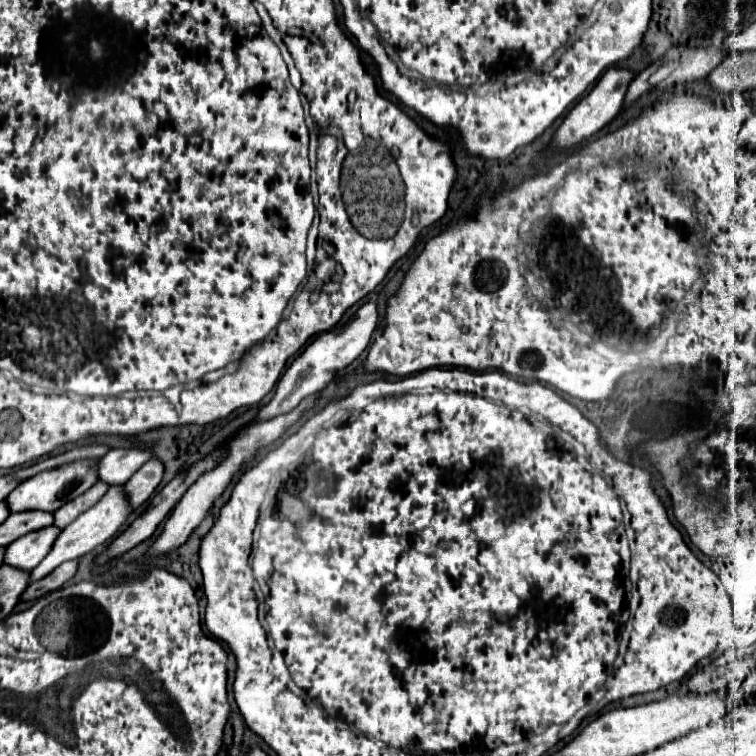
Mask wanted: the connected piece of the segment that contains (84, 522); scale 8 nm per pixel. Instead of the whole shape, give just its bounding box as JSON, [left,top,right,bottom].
[28,486,130,582]

